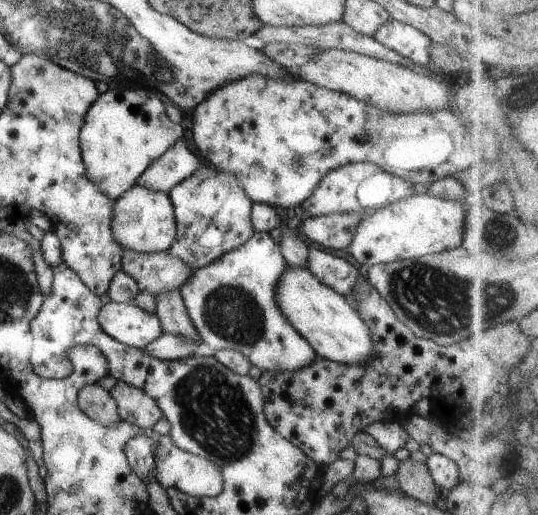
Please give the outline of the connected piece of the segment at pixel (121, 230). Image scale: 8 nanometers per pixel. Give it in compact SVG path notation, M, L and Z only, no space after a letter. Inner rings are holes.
M132 186L114 202L111 226L114 240L122 248L142 254L167 252L176 242L176 220L170 196L144 186Z

